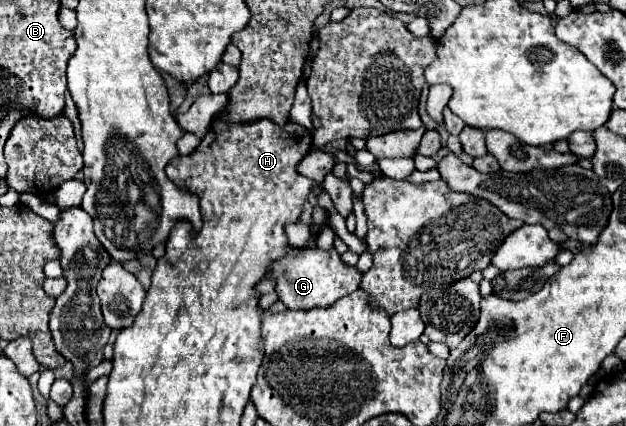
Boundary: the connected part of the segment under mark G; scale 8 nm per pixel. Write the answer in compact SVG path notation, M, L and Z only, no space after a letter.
M292 248L286 256L274 260L266 278L276 280L278 300L290 310L310 310L314 306L330 306L338 298L354 292L362 284L362 274L356 266L348 266L342 262L336 248Z

